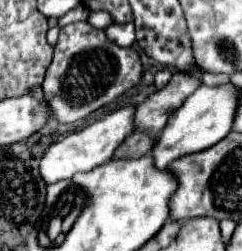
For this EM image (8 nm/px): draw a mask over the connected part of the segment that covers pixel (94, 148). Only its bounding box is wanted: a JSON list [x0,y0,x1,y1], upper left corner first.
[40,107,134,185]

